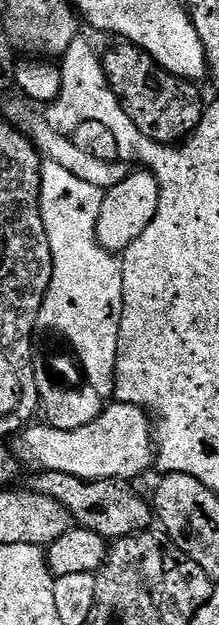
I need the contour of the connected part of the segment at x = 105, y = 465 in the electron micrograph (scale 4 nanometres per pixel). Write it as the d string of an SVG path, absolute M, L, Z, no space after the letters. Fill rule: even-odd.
M111 403L104 408L102 415L93 419L85 427L77 427L77 431L57 431L52 425L46 423L32 424L23 429L23 453L21 457L35 468L35 471L49 473L64 473L73 475L82 481L125 481L134 482L134 477L139 477L146 471L157 457L157 442L153 436L153 421L147 410L136 405L121 405Z

